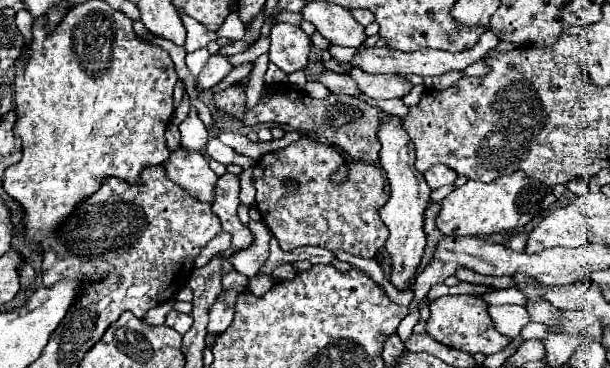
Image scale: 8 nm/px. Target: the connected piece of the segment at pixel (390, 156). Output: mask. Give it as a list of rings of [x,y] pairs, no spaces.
[[[386,116],[382,122],[382,128],[378,132],[378,138],[382,142],[380,164],[386,170],[386,176],[390,182],[390,200],[382,208],[380,218],[386,224],[386,228],[390,230],[390,236],[384,244],[384,248],[390,254],[390,260],[392,260],[390,262],[390,266],[392,266],[390,282],[398,290],[408,290],[414,282],[414,276],[416,276],[418,266],[420,266],[422,256],[424,256],[426,234],[424,234],[422,226],[424,226],[424,210],[428,206],[428,198],[430,198],[432,190],[426,184],[424,176],[414,168],[414,144],[408,140],[400,122],[402,122],[400,118]]]

